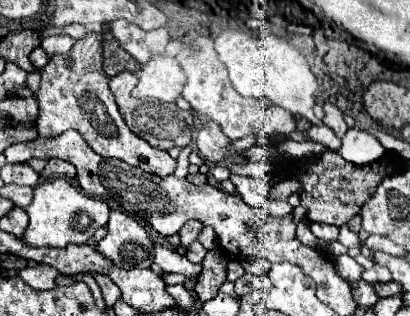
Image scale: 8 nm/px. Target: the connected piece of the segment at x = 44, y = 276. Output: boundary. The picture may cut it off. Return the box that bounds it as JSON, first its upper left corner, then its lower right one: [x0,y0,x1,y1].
[19,264,61,290]

